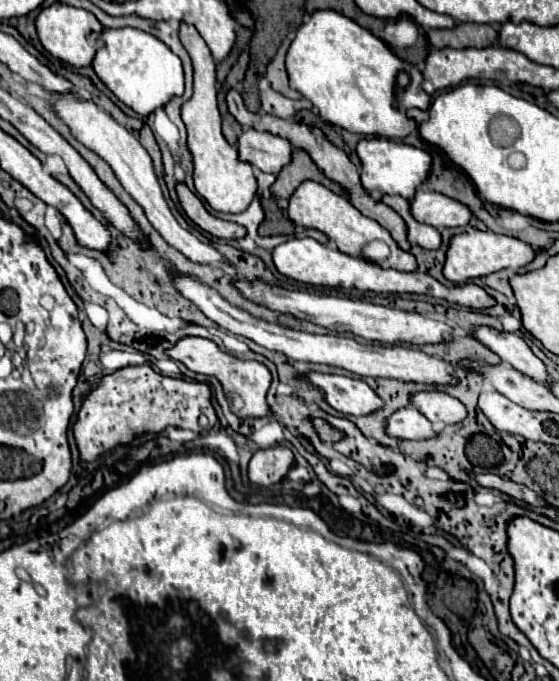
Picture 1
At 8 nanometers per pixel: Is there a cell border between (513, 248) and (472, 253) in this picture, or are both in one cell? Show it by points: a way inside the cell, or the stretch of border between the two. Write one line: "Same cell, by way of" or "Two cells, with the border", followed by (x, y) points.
Same cell, by way of (510, 242)

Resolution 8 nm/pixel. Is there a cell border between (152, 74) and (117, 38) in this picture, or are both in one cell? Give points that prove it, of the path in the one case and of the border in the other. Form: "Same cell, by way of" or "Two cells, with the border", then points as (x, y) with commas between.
Same cell, by way of (136, 40)

